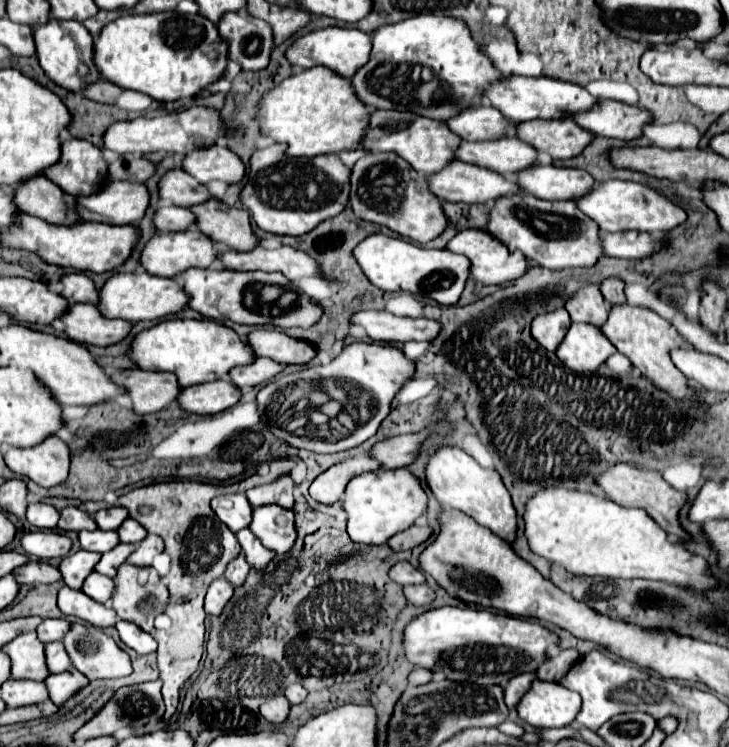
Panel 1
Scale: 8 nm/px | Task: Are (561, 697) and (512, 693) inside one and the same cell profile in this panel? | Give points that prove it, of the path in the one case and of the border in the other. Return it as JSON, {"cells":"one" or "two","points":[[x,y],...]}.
{"cells":"two","points":[[516,707],[516,705],[519,703],[519,700],[521,700],[521,698],[529,691],[529,688],[531,687],[531,684],[535,681],[536,677]]}

